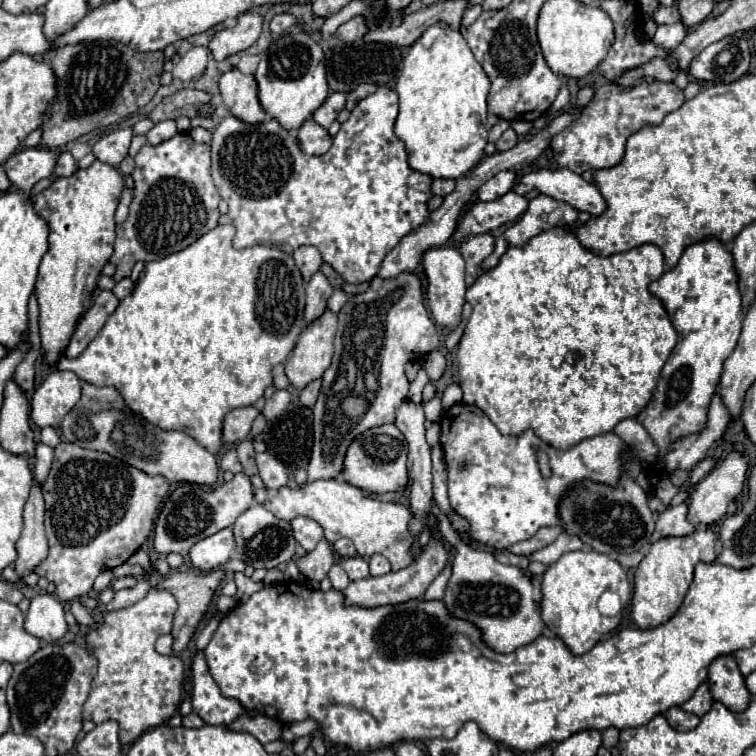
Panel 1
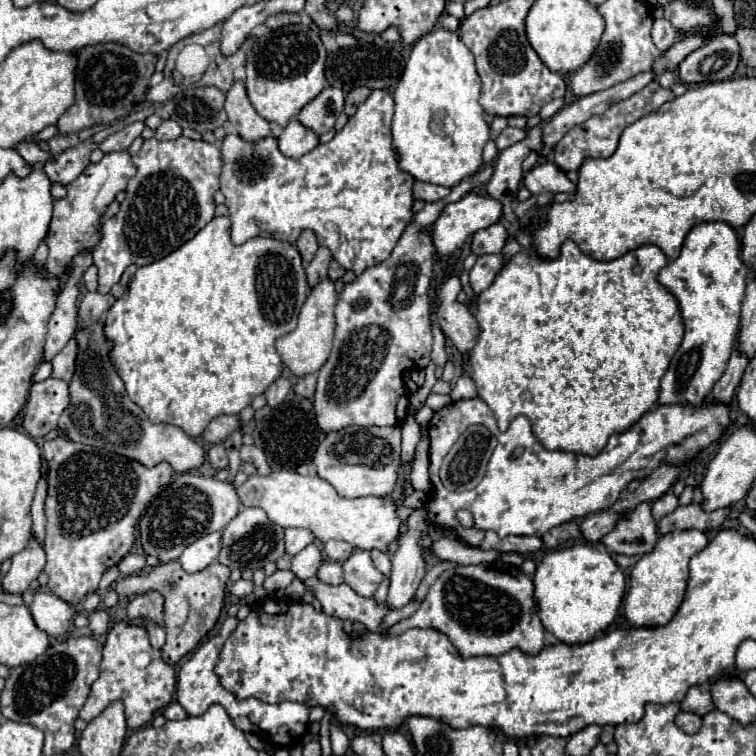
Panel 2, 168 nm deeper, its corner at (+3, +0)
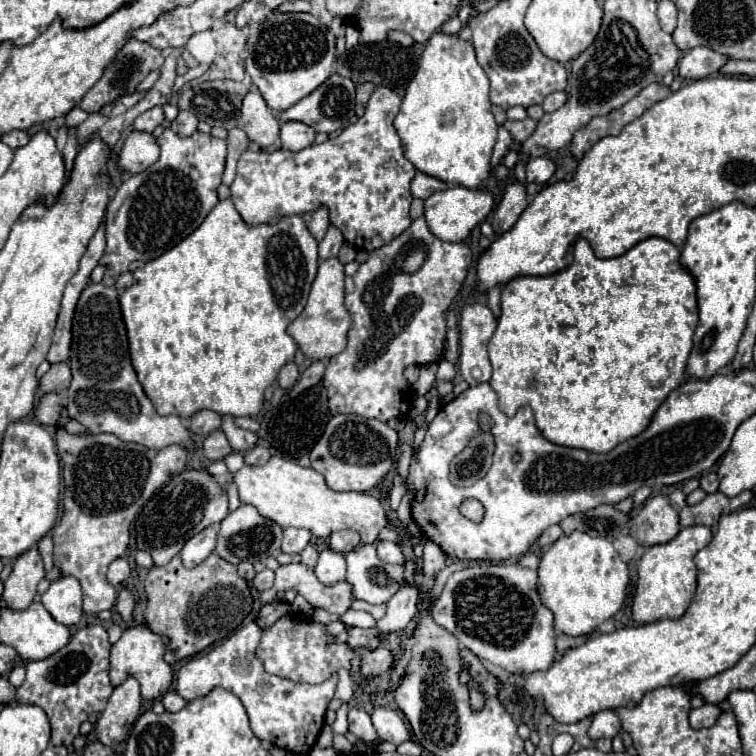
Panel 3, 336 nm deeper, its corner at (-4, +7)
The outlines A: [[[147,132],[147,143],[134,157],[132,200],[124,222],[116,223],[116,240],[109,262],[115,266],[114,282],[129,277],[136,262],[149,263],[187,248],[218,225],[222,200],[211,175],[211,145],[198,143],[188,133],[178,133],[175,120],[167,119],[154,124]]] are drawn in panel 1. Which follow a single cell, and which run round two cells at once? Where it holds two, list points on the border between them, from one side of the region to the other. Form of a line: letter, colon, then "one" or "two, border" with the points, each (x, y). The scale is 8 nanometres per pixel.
A: two, border (177, 133), (159, 143), (147, 143)

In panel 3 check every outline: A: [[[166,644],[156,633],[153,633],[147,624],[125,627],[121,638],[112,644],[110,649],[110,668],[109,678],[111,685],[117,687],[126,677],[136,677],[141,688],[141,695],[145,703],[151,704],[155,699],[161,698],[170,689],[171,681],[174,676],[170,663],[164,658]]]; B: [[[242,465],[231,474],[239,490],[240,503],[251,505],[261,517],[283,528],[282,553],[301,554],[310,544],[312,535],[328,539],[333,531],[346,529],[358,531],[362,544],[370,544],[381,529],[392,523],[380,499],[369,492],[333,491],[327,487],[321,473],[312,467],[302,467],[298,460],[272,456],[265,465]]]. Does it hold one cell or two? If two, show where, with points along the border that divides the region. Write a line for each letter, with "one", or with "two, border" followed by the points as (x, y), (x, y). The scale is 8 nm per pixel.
A: one
B: two, border (283, 528), (285, 526), (302, 527), (312, 534)

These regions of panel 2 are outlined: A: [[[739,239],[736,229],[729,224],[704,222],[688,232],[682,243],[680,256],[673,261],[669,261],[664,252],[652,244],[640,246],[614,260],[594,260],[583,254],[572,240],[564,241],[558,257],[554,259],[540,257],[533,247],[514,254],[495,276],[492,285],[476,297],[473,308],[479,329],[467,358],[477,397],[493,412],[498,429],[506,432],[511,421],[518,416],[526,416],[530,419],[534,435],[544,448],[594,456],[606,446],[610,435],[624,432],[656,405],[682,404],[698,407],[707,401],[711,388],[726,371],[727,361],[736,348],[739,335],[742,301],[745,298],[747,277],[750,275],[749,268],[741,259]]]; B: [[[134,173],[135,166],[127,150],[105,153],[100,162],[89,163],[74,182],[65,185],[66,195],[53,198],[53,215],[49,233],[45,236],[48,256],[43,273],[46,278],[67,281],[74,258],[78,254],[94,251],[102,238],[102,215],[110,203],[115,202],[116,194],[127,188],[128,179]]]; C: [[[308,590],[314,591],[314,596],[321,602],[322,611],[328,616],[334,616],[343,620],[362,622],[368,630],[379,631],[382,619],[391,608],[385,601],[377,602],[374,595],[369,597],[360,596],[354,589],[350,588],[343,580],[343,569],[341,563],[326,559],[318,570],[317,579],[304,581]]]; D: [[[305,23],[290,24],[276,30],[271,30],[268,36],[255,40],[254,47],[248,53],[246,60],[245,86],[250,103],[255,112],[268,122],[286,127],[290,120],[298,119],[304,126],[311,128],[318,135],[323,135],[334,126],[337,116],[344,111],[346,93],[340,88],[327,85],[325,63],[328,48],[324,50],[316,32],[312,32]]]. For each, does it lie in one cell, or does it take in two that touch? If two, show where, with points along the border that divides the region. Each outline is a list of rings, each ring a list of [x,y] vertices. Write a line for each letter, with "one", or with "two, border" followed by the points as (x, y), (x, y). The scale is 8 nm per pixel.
A: two, border (669, 261), (657, 273), (656, 279), (675, 299), (684, 333), (661, 376), (657, 404)
B: one
C: two, border (317, 578), (319, 581), (329, 584), (343, 583)
D: two, border (326, 84), (297, 114), (297, 118)

